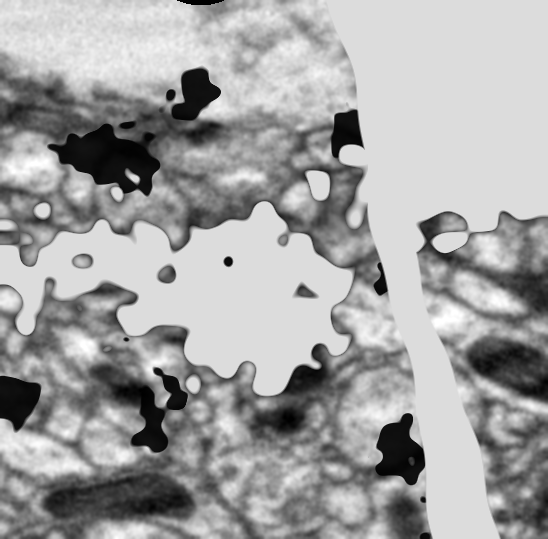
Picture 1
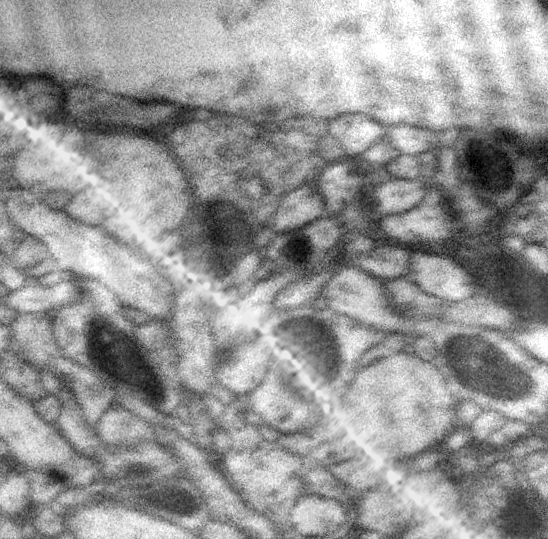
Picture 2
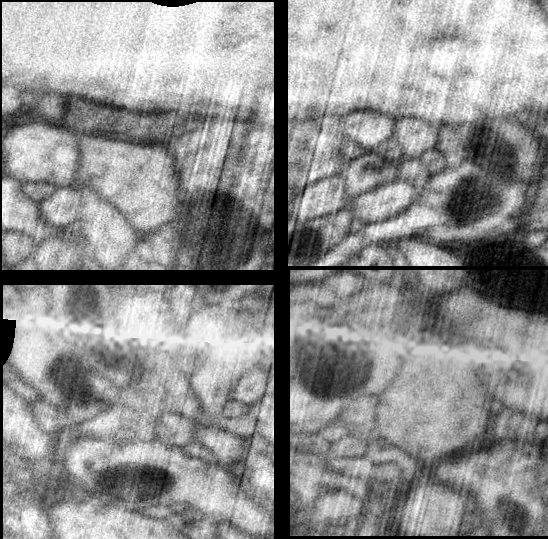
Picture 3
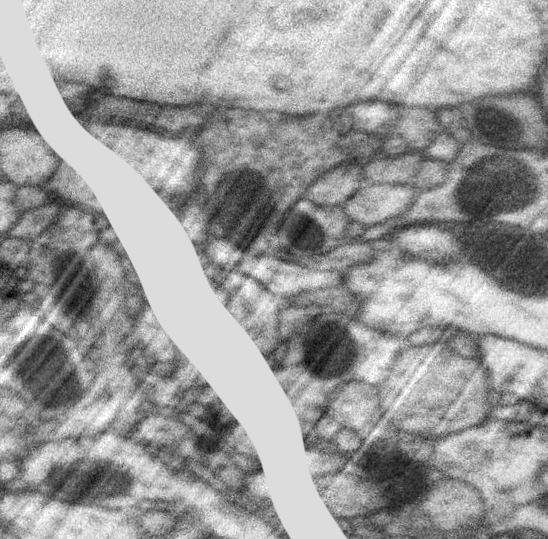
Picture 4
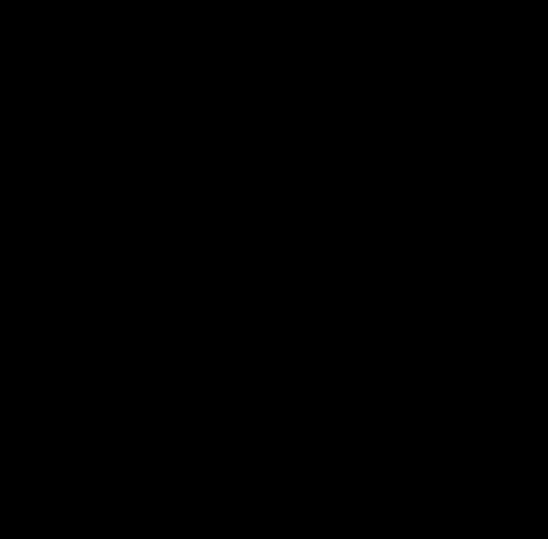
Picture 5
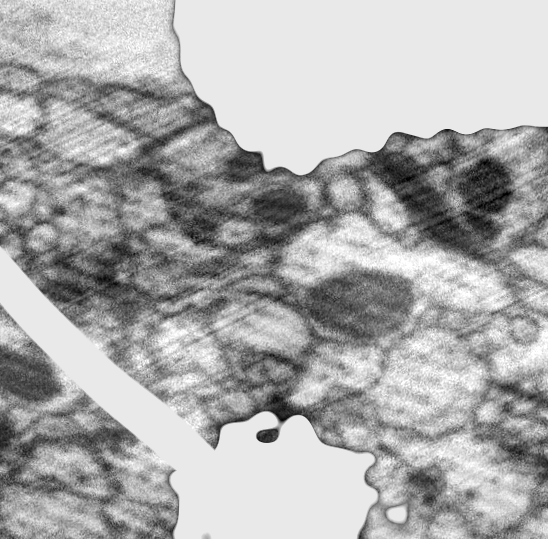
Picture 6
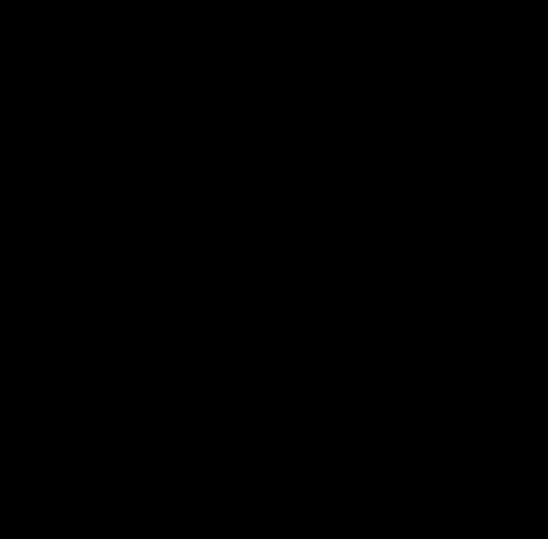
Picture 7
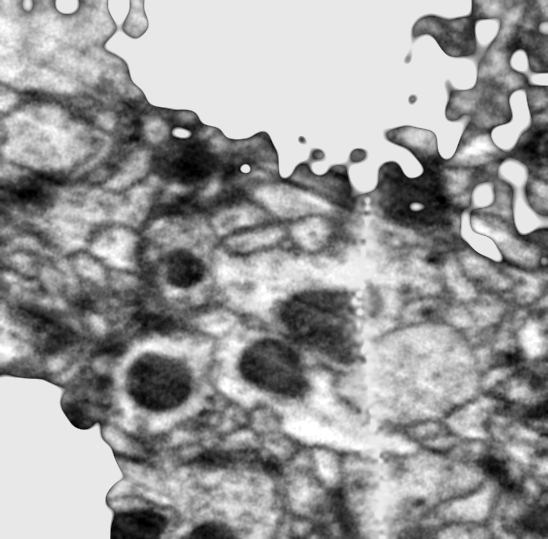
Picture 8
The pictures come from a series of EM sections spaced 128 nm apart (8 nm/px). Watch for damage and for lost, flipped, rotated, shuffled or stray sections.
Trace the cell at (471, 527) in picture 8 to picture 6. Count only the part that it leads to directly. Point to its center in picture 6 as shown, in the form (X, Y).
(451, 533)

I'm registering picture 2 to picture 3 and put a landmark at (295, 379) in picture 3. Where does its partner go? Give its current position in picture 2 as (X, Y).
(278, 386)

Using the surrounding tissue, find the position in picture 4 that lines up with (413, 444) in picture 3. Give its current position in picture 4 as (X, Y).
(413, 431)

